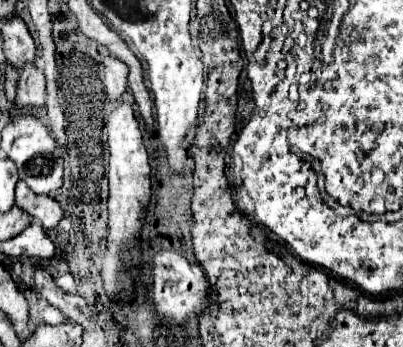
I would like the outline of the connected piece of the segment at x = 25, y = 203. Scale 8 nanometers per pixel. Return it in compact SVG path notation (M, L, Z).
M22 180L16 184L16 206L40 222L44 230L56 228L64 216L62 206L54 198L34 194Z

